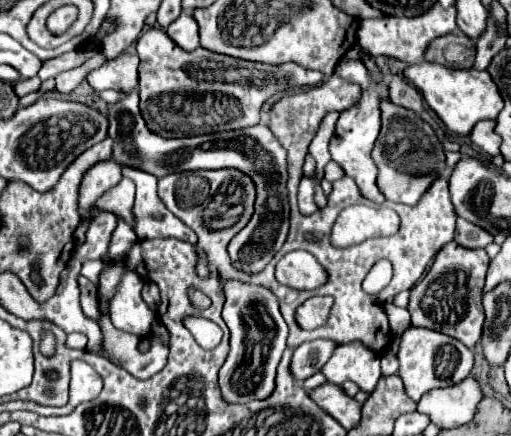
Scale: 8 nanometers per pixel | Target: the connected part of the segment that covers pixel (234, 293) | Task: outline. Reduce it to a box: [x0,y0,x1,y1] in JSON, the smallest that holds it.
[220,282,288,402]

